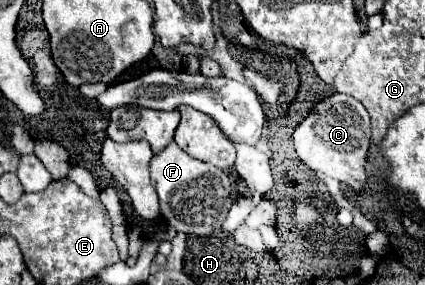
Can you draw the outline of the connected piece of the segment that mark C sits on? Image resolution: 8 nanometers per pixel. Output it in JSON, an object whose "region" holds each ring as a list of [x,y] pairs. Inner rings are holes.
{"region":[[[334,93],[316,103],[308,117],[294,129],[294,145],[300,161],[310,169],[342,181],[354,191],[366,189],[364,159],[370,147],[370,115],[358,99]]]}

